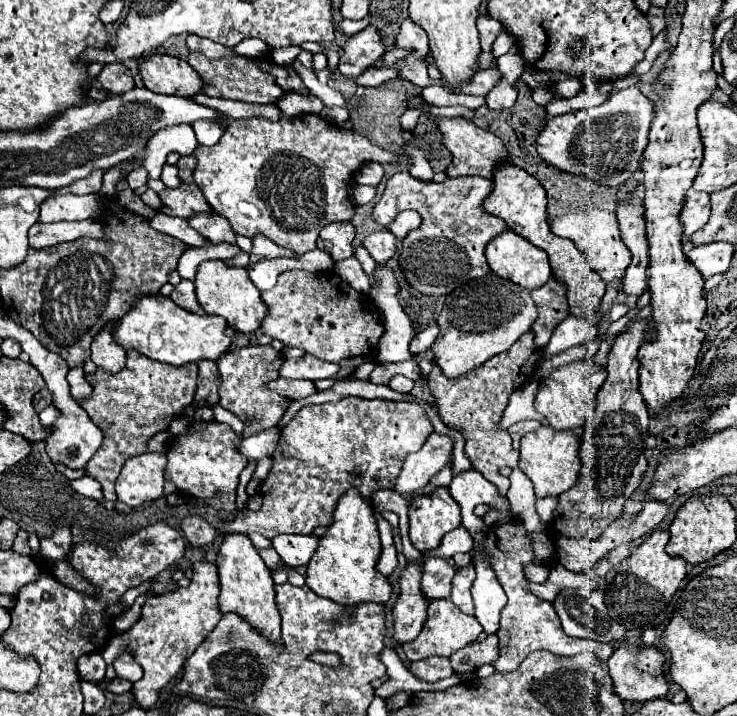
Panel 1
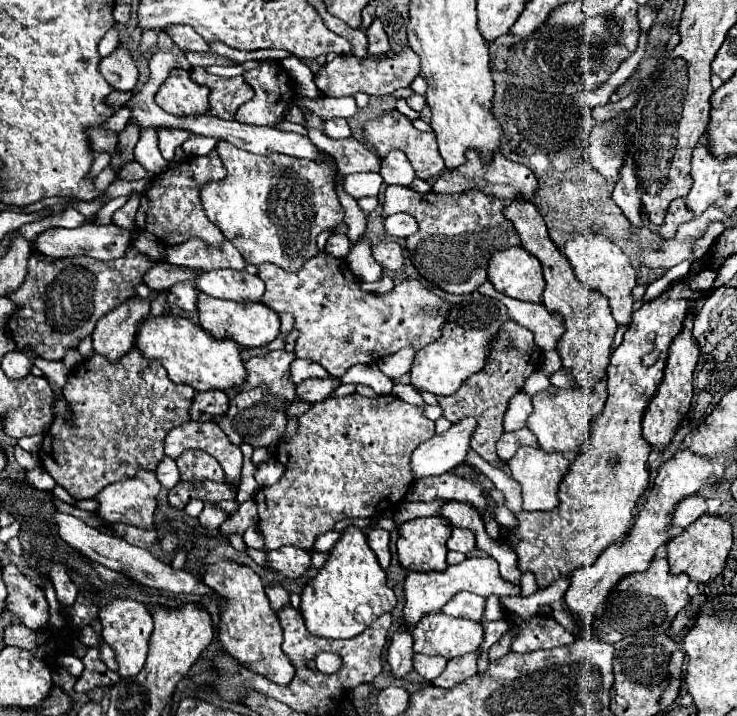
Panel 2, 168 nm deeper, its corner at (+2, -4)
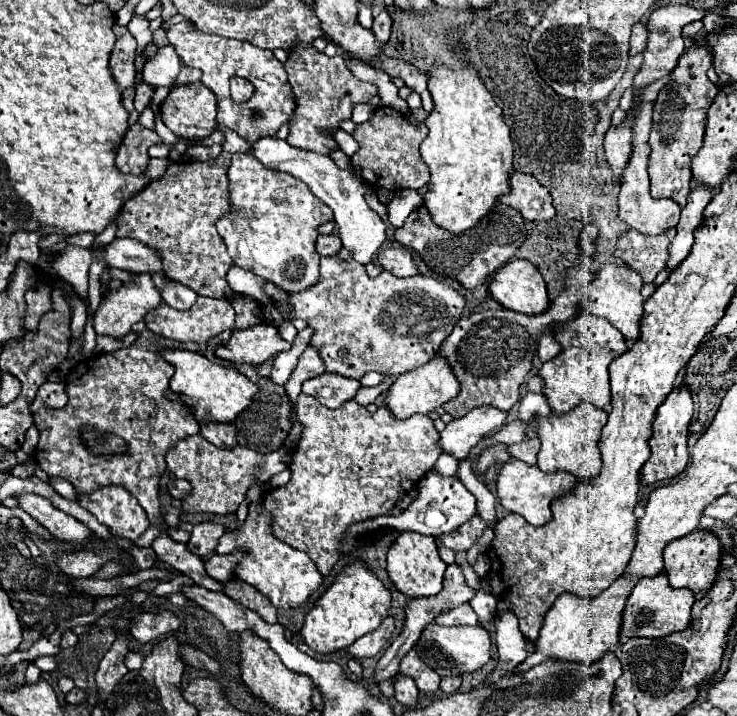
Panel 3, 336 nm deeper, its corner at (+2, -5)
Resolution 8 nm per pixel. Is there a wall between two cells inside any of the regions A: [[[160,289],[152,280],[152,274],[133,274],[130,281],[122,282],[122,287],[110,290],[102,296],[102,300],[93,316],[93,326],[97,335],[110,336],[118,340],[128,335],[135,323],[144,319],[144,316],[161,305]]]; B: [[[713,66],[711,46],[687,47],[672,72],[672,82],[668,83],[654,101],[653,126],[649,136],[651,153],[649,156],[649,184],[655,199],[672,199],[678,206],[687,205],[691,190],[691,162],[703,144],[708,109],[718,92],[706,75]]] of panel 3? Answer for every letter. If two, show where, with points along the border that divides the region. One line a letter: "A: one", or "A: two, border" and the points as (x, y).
A: one
B: one

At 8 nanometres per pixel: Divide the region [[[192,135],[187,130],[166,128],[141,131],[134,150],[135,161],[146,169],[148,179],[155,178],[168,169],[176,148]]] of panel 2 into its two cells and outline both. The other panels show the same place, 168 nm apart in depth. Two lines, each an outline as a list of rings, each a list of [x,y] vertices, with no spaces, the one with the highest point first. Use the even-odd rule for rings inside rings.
[[[162,128],[157,131],[160,153],[162,153],[162,157],[168,163],[172,163],[173,158],[175,157],[174,151],[176,151],[176,148],[182,146],[185,140],[193,135],[190,132],[187,132],[187,130]]]
[[[147,129],[140,132],[139,140],[134,150],[135,161],[146,169],[147,178],[155,178],[169,167],[159,148],[158,131]]]

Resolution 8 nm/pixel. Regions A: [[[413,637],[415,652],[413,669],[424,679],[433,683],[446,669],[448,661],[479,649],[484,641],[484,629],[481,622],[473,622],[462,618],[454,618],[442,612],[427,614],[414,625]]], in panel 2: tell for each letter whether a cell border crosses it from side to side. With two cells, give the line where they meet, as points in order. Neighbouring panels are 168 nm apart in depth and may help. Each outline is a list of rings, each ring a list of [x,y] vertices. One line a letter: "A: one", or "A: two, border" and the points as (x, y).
A: two, border (415, 654), (438, 654), (448, 660)

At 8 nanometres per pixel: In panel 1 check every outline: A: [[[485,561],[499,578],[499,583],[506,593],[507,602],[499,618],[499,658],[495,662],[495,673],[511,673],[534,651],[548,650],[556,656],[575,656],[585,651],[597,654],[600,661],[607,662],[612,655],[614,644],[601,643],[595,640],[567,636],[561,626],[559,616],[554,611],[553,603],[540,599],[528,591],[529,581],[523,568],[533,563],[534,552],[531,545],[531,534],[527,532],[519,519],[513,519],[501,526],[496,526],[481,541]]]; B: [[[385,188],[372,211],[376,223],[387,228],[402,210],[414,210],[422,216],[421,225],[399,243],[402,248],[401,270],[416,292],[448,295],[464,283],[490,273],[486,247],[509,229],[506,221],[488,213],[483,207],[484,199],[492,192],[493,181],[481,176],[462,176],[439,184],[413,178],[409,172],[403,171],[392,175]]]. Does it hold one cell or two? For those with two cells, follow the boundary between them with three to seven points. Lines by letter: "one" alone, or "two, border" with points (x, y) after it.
A: one
B: one

